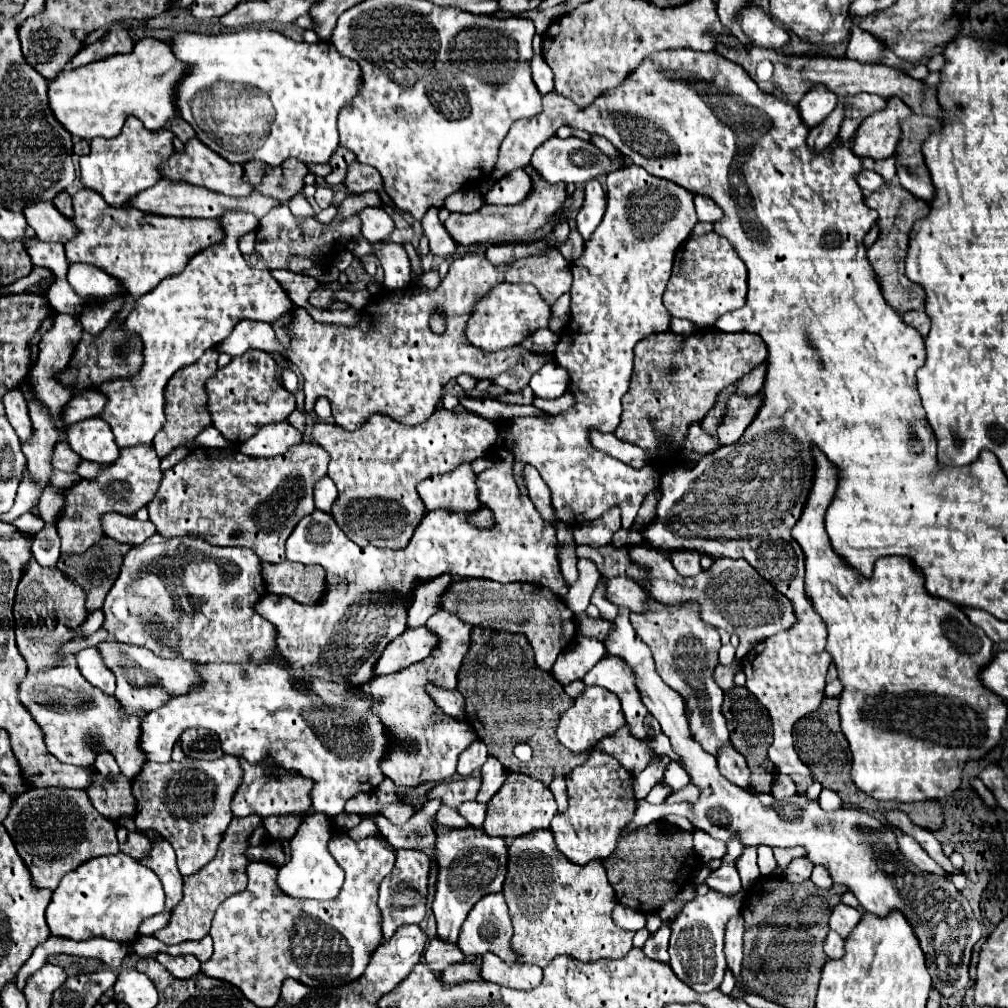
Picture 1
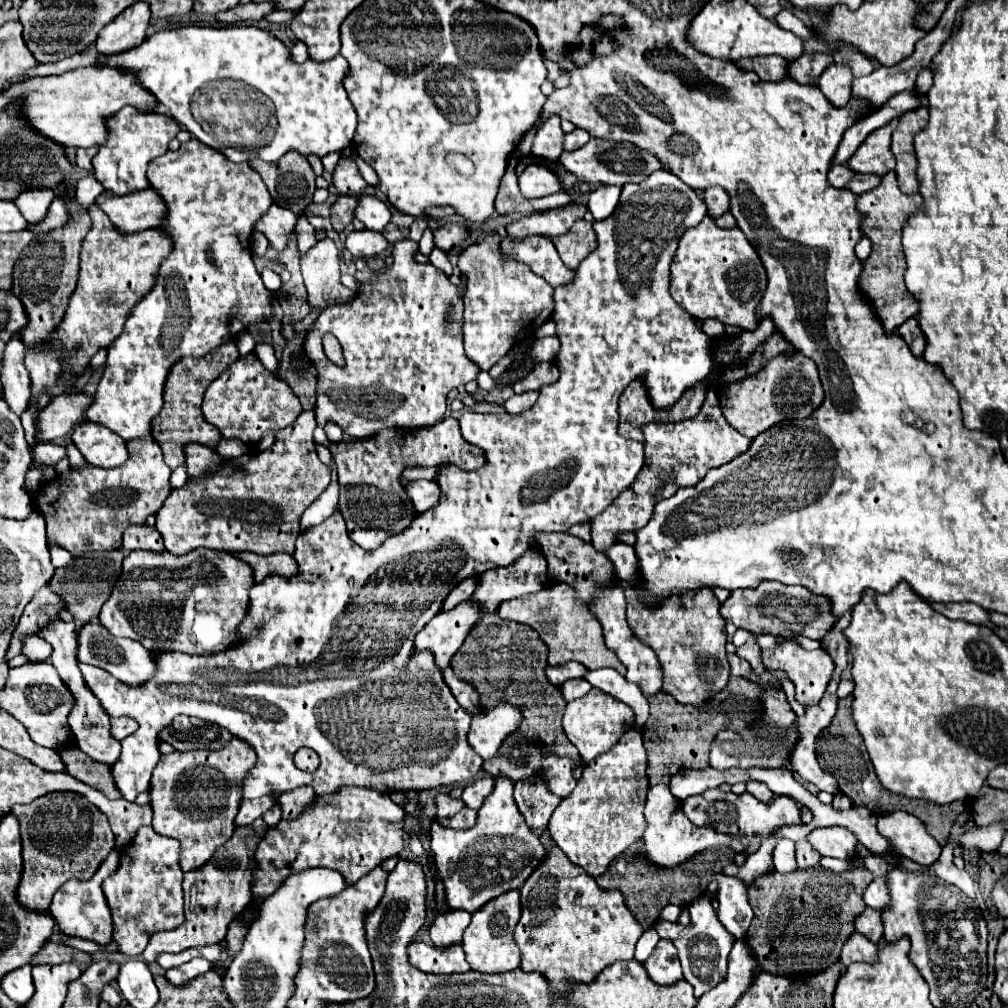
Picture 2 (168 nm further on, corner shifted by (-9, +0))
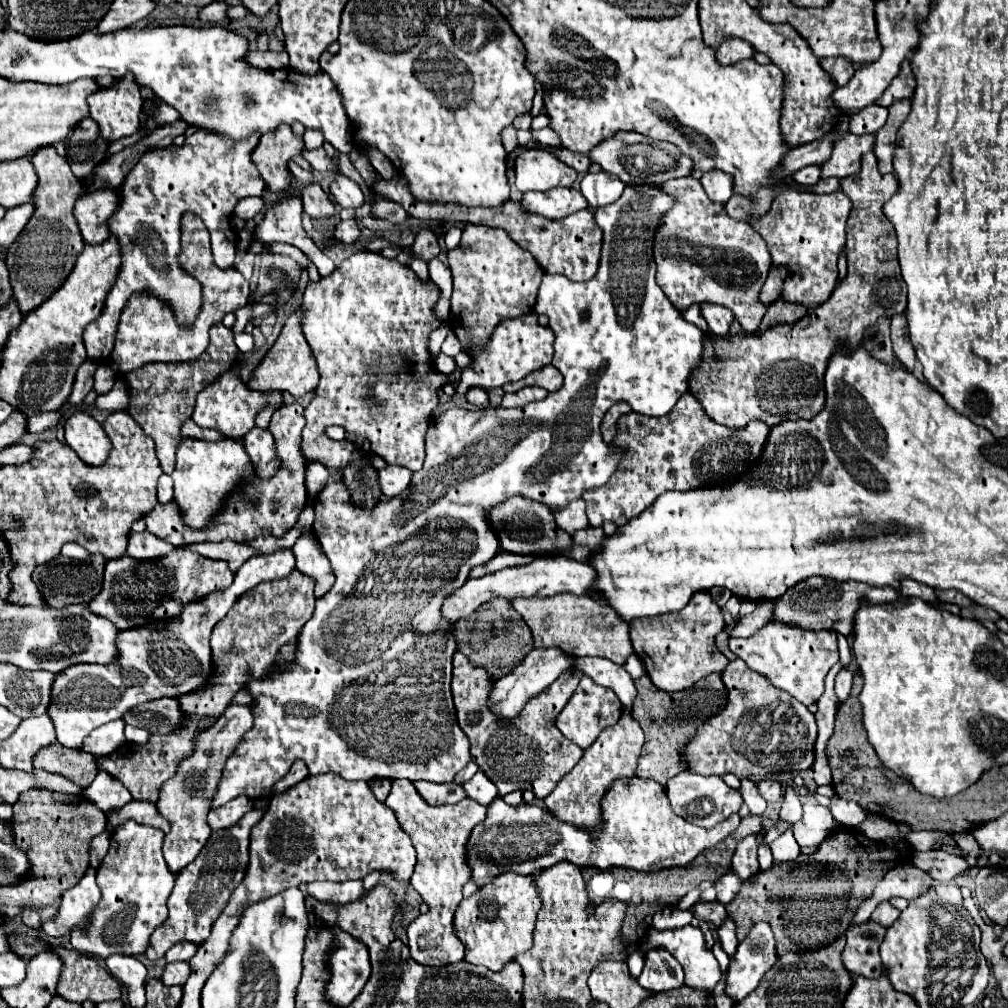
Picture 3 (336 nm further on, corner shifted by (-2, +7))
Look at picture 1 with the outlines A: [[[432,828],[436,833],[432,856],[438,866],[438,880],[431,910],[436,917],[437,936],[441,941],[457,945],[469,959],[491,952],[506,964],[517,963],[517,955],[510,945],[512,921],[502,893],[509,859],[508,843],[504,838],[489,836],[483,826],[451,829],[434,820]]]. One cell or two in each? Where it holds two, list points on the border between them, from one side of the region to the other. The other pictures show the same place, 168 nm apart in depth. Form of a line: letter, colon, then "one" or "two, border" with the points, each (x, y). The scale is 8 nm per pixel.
A: two, border (501, 893), (499, 891), (486, 893), (469, 910), (458, 929), (457, 944)

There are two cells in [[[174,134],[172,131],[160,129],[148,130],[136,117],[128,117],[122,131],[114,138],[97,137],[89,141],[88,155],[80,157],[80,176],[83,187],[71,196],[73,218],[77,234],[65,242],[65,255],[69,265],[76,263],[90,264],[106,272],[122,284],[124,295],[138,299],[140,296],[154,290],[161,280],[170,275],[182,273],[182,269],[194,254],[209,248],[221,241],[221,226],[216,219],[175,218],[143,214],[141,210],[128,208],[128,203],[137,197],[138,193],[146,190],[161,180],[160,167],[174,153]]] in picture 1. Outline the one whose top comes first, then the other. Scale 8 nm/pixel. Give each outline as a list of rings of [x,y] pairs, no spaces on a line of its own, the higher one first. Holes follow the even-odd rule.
[[[128,117],[122,131],[114,138],[97,137],[89,141],[88,155],[80,157],[80,176],[83,187],[92,189],[110,205],[118,209],[128,208],[128,203],[161,180],[160,167],[174,153],[174,134],[160,129],[148,130],[136,117]]]
[[[82,187],[71,196],[77,234],[65,242],[69,265],[90,264],[122,284],[124,295],[138,299],[154,290],[161,280],[182,273],[194,254],[221,241],[221,226],[216,219],[175,218],[143,214],[135,208],[110,206],[101,194]]]

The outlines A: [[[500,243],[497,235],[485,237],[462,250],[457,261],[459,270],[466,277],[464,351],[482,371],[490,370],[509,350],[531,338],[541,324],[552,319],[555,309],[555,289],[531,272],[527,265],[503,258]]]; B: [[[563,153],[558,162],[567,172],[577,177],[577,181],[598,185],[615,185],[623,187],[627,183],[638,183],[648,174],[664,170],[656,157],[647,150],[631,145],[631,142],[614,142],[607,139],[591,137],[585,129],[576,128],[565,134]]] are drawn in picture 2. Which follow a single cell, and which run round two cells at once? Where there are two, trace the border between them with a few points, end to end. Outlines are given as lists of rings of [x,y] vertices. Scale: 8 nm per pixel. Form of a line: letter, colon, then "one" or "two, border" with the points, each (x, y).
A: one
B: two, border (592, 138), (581, 147), (564, 151)

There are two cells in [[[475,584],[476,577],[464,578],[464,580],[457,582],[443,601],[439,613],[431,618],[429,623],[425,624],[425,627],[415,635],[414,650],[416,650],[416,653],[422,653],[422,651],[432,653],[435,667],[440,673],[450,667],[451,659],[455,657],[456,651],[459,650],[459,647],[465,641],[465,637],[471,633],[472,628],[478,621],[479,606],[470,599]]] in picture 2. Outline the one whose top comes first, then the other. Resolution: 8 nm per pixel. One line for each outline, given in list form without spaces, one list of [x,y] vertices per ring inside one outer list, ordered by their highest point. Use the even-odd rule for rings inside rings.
[[[476,577],[464,578],[455,584],[453,590],[449,592],[449,595],[443,601],[443,604],[440,608],[440,613],[450,612],[455,606],[458,606],[459,603],[464,602],[467,599],[470,599],[471,594],[473,594],[476,584]]]
[[[467,599],[450,612],[438,613],[415,635],[416,653],[428,651],[434,657],[436,669],[444,672],[451,665],[451,659],[471,633],[479,615],[479,606]]]

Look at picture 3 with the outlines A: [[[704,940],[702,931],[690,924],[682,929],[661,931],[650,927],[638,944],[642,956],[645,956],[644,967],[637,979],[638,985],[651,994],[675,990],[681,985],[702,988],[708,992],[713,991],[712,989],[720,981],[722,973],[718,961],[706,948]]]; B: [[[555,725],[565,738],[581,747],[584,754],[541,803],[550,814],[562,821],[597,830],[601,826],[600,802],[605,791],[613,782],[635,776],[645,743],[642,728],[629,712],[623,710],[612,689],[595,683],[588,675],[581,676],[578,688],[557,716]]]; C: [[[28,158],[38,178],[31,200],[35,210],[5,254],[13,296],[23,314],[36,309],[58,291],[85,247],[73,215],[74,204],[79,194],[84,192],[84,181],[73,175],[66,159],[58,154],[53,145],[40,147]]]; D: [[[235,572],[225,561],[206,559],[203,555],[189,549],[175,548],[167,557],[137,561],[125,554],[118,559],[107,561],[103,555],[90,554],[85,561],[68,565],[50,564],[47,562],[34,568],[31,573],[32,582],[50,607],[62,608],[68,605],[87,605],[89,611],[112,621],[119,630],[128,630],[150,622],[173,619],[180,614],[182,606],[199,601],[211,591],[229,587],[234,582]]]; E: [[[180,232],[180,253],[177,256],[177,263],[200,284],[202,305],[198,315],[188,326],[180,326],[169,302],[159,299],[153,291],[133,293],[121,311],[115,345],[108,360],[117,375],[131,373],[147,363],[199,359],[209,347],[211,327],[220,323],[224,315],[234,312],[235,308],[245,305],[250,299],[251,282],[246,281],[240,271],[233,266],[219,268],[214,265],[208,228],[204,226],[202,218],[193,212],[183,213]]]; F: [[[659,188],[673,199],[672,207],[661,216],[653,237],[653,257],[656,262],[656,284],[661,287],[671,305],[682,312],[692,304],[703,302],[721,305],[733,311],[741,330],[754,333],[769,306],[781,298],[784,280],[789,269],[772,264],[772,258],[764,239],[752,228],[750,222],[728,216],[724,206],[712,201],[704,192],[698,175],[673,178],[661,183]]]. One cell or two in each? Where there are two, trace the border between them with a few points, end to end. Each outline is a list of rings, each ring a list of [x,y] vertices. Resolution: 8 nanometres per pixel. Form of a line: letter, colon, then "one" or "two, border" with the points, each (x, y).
A: two, border (644, 955), (649, 950), (662, 947), (680, 965), (685, 984)
B: two, border (623, 710), (619, 718), (613, 724), (606, 727), (584, 750)
C: one
D: two, border (107, 561), (102, 571), (100, 590), (87, 605)
E: one
F: two, border (773, 264), (758, 294), (758, 298), (766, 306)

